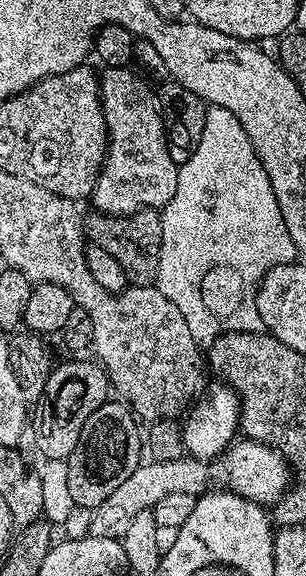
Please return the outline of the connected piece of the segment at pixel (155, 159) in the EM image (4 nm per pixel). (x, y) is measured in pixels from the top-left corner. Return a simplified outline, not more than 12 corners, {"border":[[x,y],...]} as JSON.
{"border":[[130,68],[98,81],[106,160],[93,207],[165,208],[179,164],[158,97]]}

